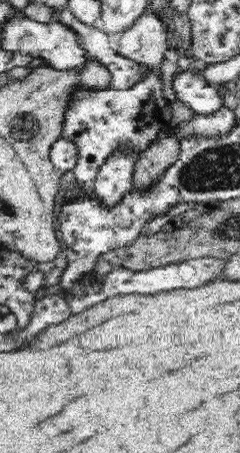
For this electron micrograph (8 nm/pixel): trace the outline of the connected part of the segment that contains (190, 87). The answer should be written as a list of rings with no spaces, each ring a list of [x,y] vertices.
[[[183,72],[173,80],[173,88],[177,98],[187,104],[194,113],[211,116],[224,107],[220,91],[200,76]]]

